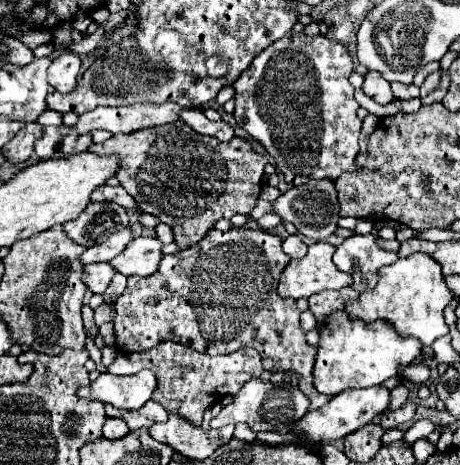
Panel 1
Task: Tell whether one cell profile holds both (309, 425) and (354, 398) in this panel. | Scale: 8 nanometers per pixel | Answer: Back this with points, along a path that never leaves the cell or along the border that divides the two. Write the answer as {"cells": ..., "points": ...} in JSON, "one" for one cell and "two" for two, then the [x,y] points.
{"cells":"one","points":[[311,425]]}

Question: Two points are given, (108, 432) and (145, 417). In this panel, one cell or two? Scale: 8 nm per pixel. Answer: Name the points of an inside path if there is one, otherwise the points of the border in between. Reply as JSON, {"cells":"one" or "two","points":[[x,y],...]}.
{"cells":"two","points":[[106,417],[123,419],[123,421],[125,421],[125,423],[129,426],[130,431]]}

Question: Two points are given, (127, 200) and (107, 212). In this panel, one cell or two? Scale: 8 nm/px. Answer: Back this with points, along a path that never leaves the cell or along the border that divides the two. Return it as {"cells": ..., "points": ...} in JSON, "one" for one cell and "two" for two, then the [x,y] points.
{"cells":"two","points":[[90,202],[117,202],[119,205],[121,205],[121,207],[124,207],[127,210]]}

